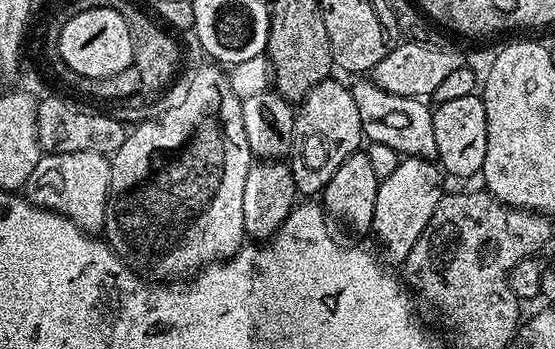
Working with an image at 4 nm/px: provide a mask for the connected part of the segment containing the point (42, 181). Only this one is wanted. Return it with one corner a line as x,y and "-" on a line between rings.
94,151
44,153
26,186
26,196
33,205
60,213
79,229
93,235
99,234
104,228
109,191
110,160
105,154

